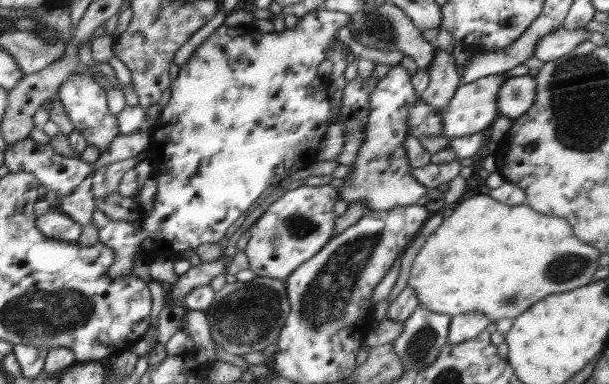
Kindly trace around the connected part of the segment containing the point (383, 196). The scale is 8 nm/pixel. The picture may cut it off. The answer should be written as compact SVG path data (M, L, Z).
M401 64L393 66L387 75L377 82L369 95L369 118L363 142L359 146L355 160L351 162L351 172L341 185L341 201L345 203L365 203L368 211L390 210L394 207L412 206L427 199L426 184L419 183L411 175L412 165L407 151L401 143L407 139L409 111L421 98L411 85L409 73Z

